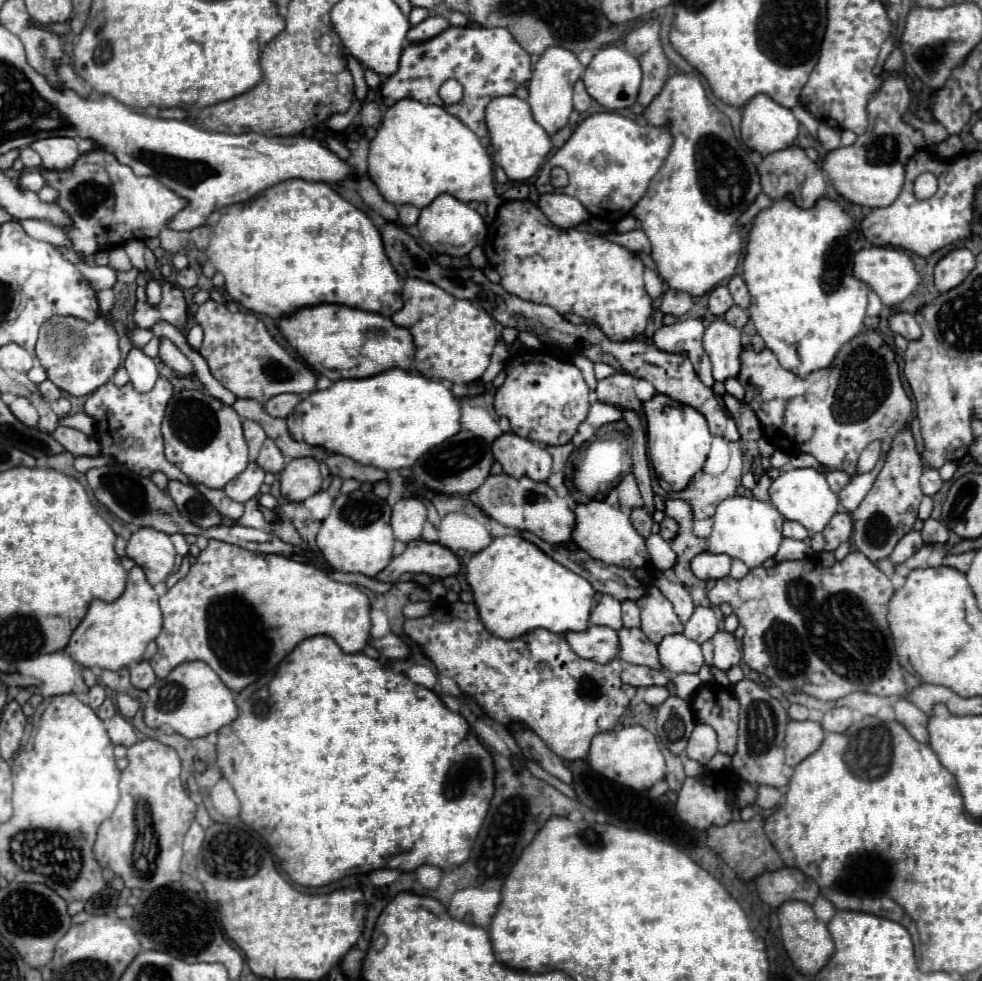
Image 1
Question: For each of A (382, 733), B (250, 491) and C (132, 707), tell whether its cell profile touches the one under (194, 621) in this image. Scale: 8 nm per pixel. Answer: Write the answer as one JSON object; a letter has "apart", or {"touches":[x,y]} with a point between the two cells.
{"A":{"touches":[311,637]},"B":"apart","C":"apart"}

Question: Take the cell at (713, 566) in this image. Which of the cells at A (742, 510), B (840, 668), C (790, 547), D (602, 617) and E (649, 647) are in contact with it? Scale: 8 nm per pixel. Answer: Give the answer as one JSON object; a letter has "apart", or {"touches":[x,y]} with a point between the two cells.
{"A":{"touches":[720,553]},"B":{"touches":[719,578]},"C":"apart","D":"apart","E":"apart"}

